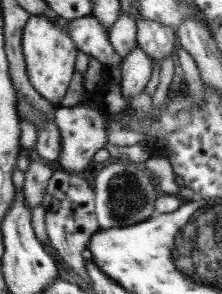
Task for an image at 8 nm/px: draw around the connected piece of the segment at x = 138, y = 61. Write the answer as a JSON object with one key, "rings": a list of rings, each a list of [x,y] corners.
{"rings":[[[136,44],[136,49],[125,58],[122,64],[122,96],[127,100],[142,94],[148,82],[152,80],[154,74],[154,62],[140,45]]]}

